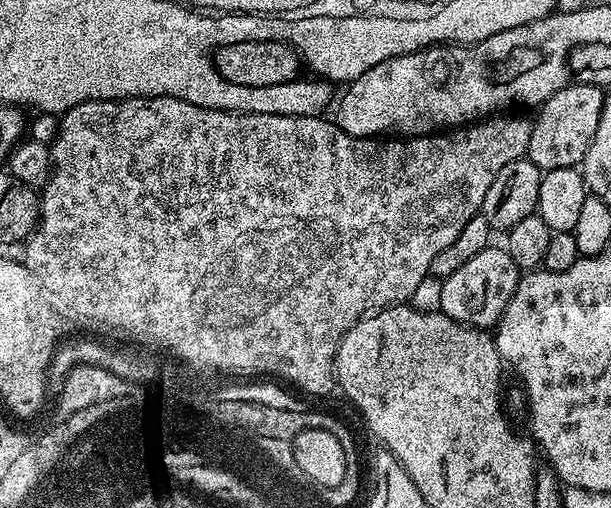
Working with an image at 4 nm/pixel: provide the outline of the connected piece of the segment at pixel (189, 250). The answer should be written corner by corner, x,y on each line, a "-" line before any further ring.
126,98
119,102
83,102
59,115
56,138
50,143
52,175
39,195
40,221
36,223
35,230
23,243
22,261
34,276
43,281
51,281
54,287
60,290
56,298
60,298
60,306
68,306
68,314
80,314
80,318
92,318
92,322
100,322
100,326
116,326
116,330
128,330
128,334
136,334
136,338
144,338
144,348
165,350
163,352
165,355
180,357
192,368
206,364
211,367
225,366
228,369
265,370
268,376
297,391
305,390
308,394
328,394
334,390
336,349
344,333
355,322
359,322
361,318
375,311
384,310
388,306
398,306
411,300
418,284
430,275
430,264
434,264
434,256
438,256
438,252
443,252
445,248
450,248
450,244
454,244
458,232
462,232
463,226
475,214
483,211
486,192
490,192
490,184
494,184
494,176
498,176
498,172
502,172
502,168
506,168
506,164
527,155
532,135
532,122
529,119
508,117
512,116
493,116
466,126
449,129
447,132
405,138
396,136
391,140
381,140
379,137
355,138
350,136
341,126
337,126
335,121
328,119
327,122
327,117
324,116
232,114
202,108
198,104
190,104
186,100
177,98

